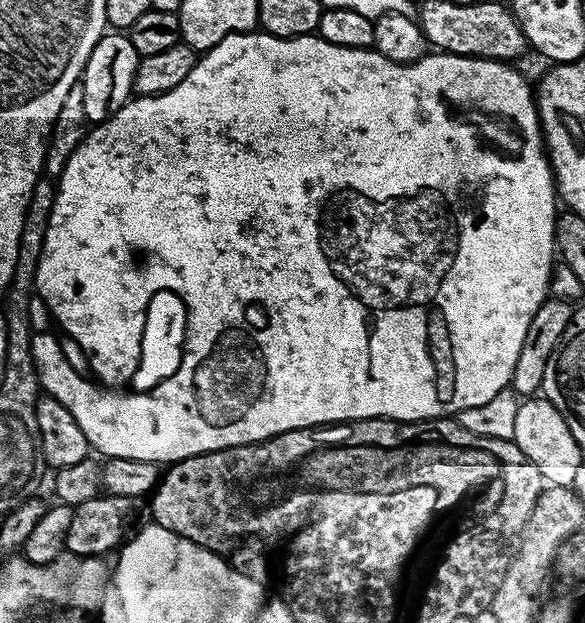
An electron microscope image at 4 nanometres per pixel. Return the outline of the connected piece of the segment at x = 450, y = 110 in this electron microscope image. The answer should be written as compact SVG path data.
M249 31L226 35L222 43L207 50L197 60L190 75L186 75L186 79L182 79L178 87L165 93L155 93L153 97L133 96L114 116L93 124L85 132L74 155L66 159L66 167L60 171L55 182L56 201L50 211L42 255L36 268L34 289L38 297L44 300L45 307L52 312L53 319L60 324L61 331L77 346L72 345L67 349L60 341L48 342L43 341L40 335L33 336L32 358L36 364L36 374L40 376L41 390L47 396L58 399L58 403L62 403L62 407L66 407L66 411L74 415L78 427L82 427L82 435L86 435L89 446L95 452L97 449L104 453L105 458L155 463L171 463L226 447L269 441L272 437L295 429L311 429L345 421L367 421L369 417L386 417L389 421L431 421L434 417L451 418L466 407L482 407L482 403L490 403L494 392L492 381L498 380L504 369L500 360L503 357L516 358L523 339L526 338L531 317L549 296L554 268L552 256L555 258L558 253L556 178L552 175L552 165L548 161L544 135L540 128L540 111L536 107L533 86L528 86L527 79L512 68L516 67L503 61L492 61L489 57L463 57L457 53L439 51L429 51L417 61L403 65L377 53L375 48L338 47L334 43L326 43L326 39L318 35L275 37L272 33Z

